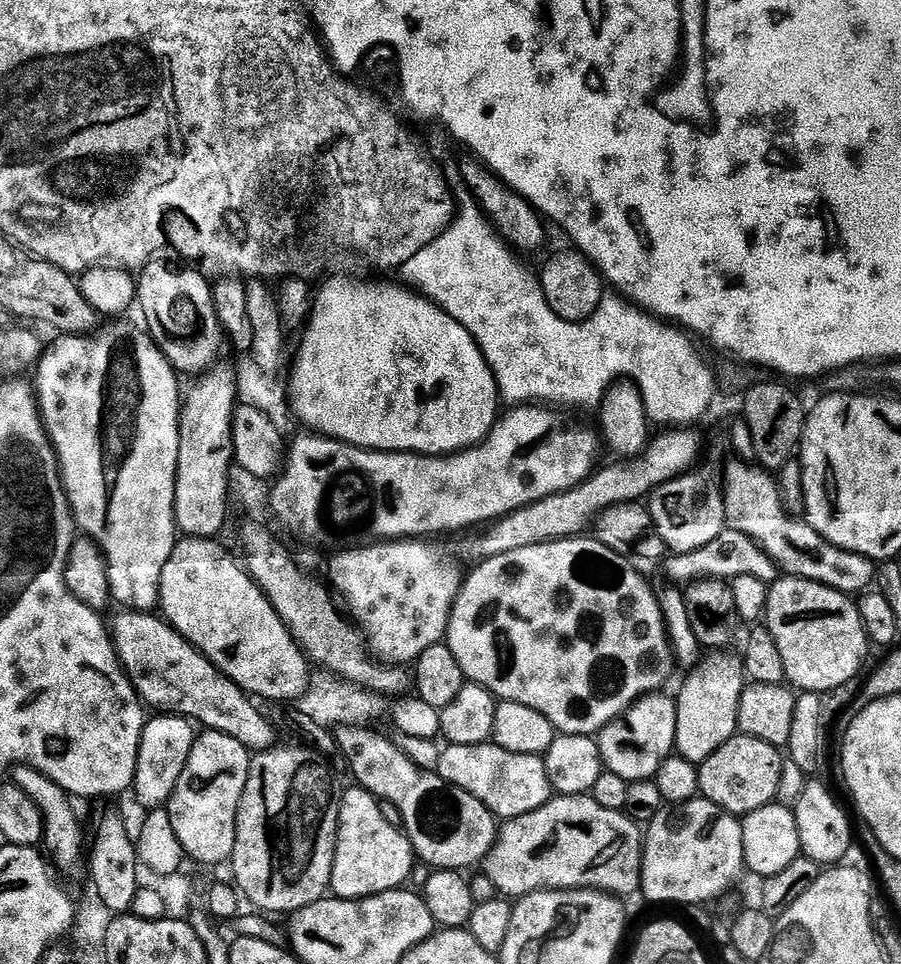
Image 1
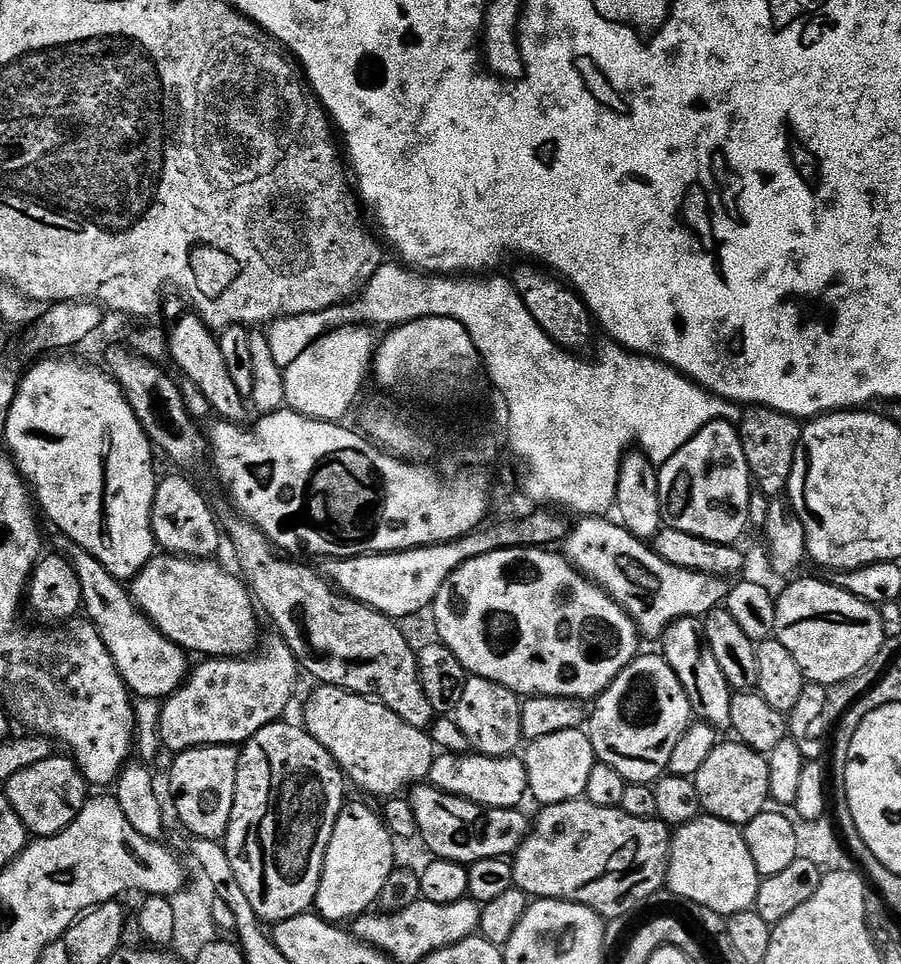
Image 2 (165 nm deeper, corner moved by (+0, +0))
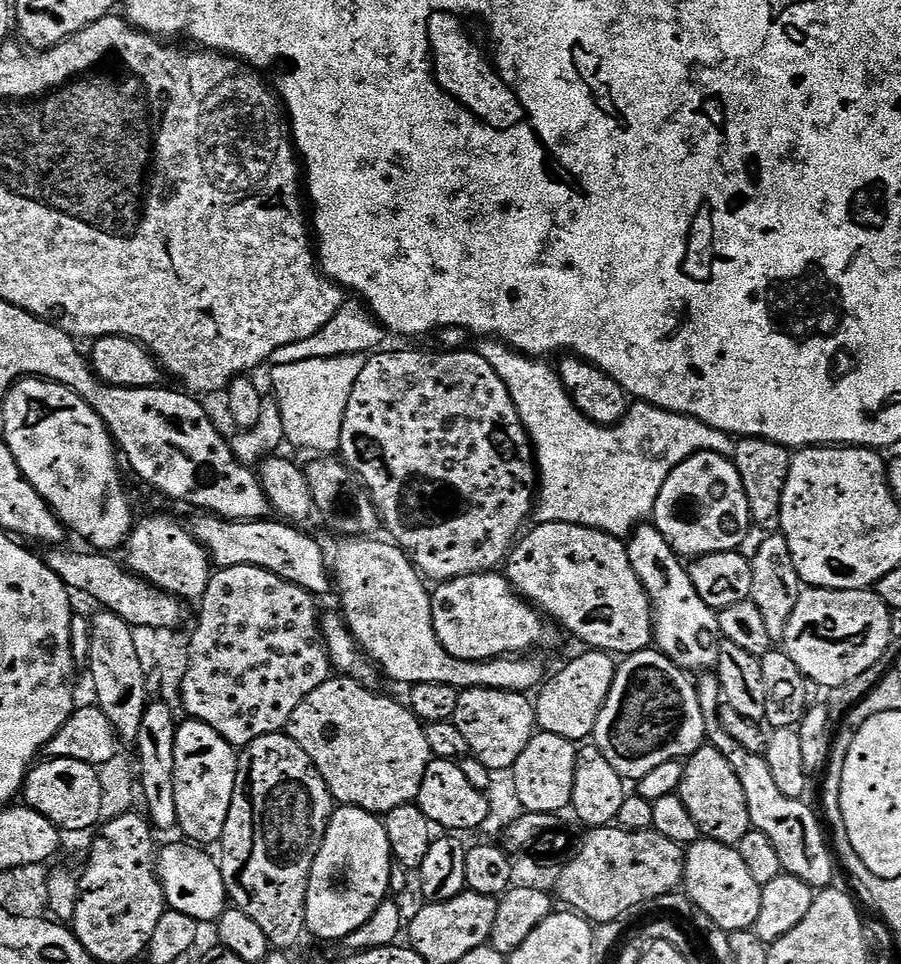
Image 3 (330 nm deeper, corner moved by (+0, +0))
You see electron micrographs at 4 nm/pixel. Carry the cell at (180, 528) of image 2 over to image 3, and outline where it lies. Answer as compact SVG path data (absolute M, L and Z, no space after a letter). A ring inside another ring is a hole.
M148 516L141 524L139 521L126 541L127 548L127 567L137 576L155 584L157 588L188 602L199 601L200 597L206 594L206 586L212 577L214 565L200 541L174 517Z

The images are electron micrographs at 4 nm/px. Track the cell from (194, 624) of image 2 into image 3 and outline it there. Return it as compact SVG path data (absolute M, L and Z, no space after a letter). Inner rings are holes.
M52 546L47 549L46 563L54 574L73 593L89 592L100 603L101 609L118 614L133 628L150 626L151 628L179 629L184 620L185 601L173 596L162 588L147 581L142 576L129 570L123 563L115 560L112 554L93 554L88 552L71 552L68 546Z

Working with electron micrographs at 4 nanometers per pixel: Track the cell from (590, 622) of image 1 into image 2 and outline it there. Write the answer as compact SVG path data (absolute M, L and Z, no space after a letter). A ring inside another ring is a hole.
M540 546L499 548L490 554L482 554L478 558L466 561L462 566L458 566L458 570L454 570L454 574L450 574L450 578L442 586L442 590L438 590L436 599L432 601L430 615L436 619L436 632L440 635L437 636L439 643L445 644L454 654L454 658L458 658L458 662L462 662L465 672L474 676L481 676L490 682L498 682L521 698L553 696L554 698L566 698L577 702L595 701L601 692L605 692L612 685L614 678L618 678L618 674L622 674L625 666L636 659L641 651L642 637L636 630L635 622L625 614L622 606L618 606L618 602L614 602L608 593L593 584L591 580L587 580L568 561L566 556L559 551L545 550Z

